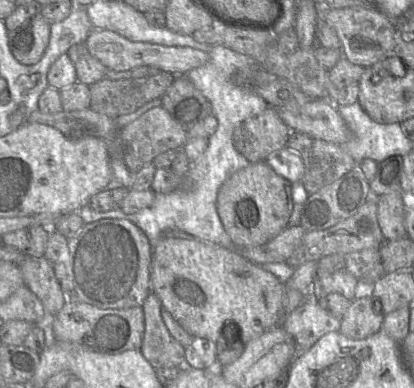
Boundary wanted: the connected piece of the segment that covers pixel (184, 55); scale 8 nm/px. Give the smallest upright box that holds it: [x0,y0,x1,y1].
[85,28,209,76]

